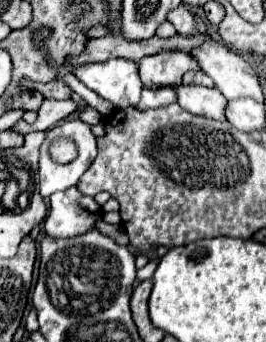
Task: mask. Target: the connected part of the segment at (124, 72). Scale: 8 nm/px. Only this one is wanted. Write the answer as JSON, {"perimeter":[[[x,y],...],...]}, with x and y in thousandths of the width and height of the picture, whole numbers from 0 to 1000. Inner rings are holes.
{"perimeter":[[[421,173],[391,184],[338,184],[271,196],[271,219],[376,284],[421,295],[436,319],[511,307],[534,266],[519,190],[481,173]]]}

